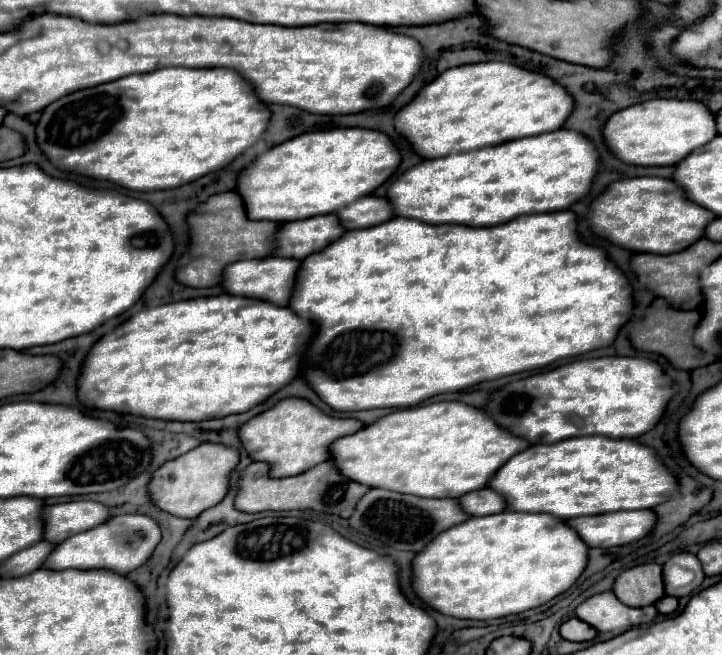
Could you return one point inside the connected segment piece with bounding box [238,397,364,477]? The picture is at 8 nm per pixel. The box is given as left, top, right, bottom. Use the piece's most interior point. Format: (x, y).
(292, 436)

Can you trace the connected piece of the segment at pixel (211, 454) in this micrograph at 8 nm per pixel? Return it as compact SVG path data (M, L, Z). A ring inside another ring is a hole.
M202 443L182 457L164 463L152 473L152 479L148 483L150 499L162 511L184 519L196 519L202 511L224 499L228 491L228 473L238 465L238 461L240 459L234 449L214 443Z

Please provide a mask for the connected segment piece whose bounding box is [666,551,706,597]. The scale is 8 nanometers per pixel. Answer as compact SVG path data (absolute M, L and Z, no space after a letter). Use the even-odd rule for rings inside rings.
M688 551L674 553L674 555L668 559L666 565L668 565L668 567L670 567L670 565L678 565L678 567L688 569L688 571L694 573L694 579L692 579L688 585L684 585L684 587L672 587L672 585L670 585L670 579L668 579L668 581L666 581L666 595L674 595L674 597L690 595L694 589L700 587L700 583L702 583L704 577L706 577L704 571L702 571L702 565L700 565L700 561L698 561L698 557L696 557L694 553L688 553Z

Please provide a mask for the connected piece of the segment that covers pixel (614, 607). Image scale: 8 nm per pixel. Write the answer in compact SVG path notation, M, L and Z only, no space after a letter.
M612 591L592 595L576 609L578 619L586 621L598 631L626 631L638 625L648 625L658 615L654 605L644 609L632 609L618 601Z

